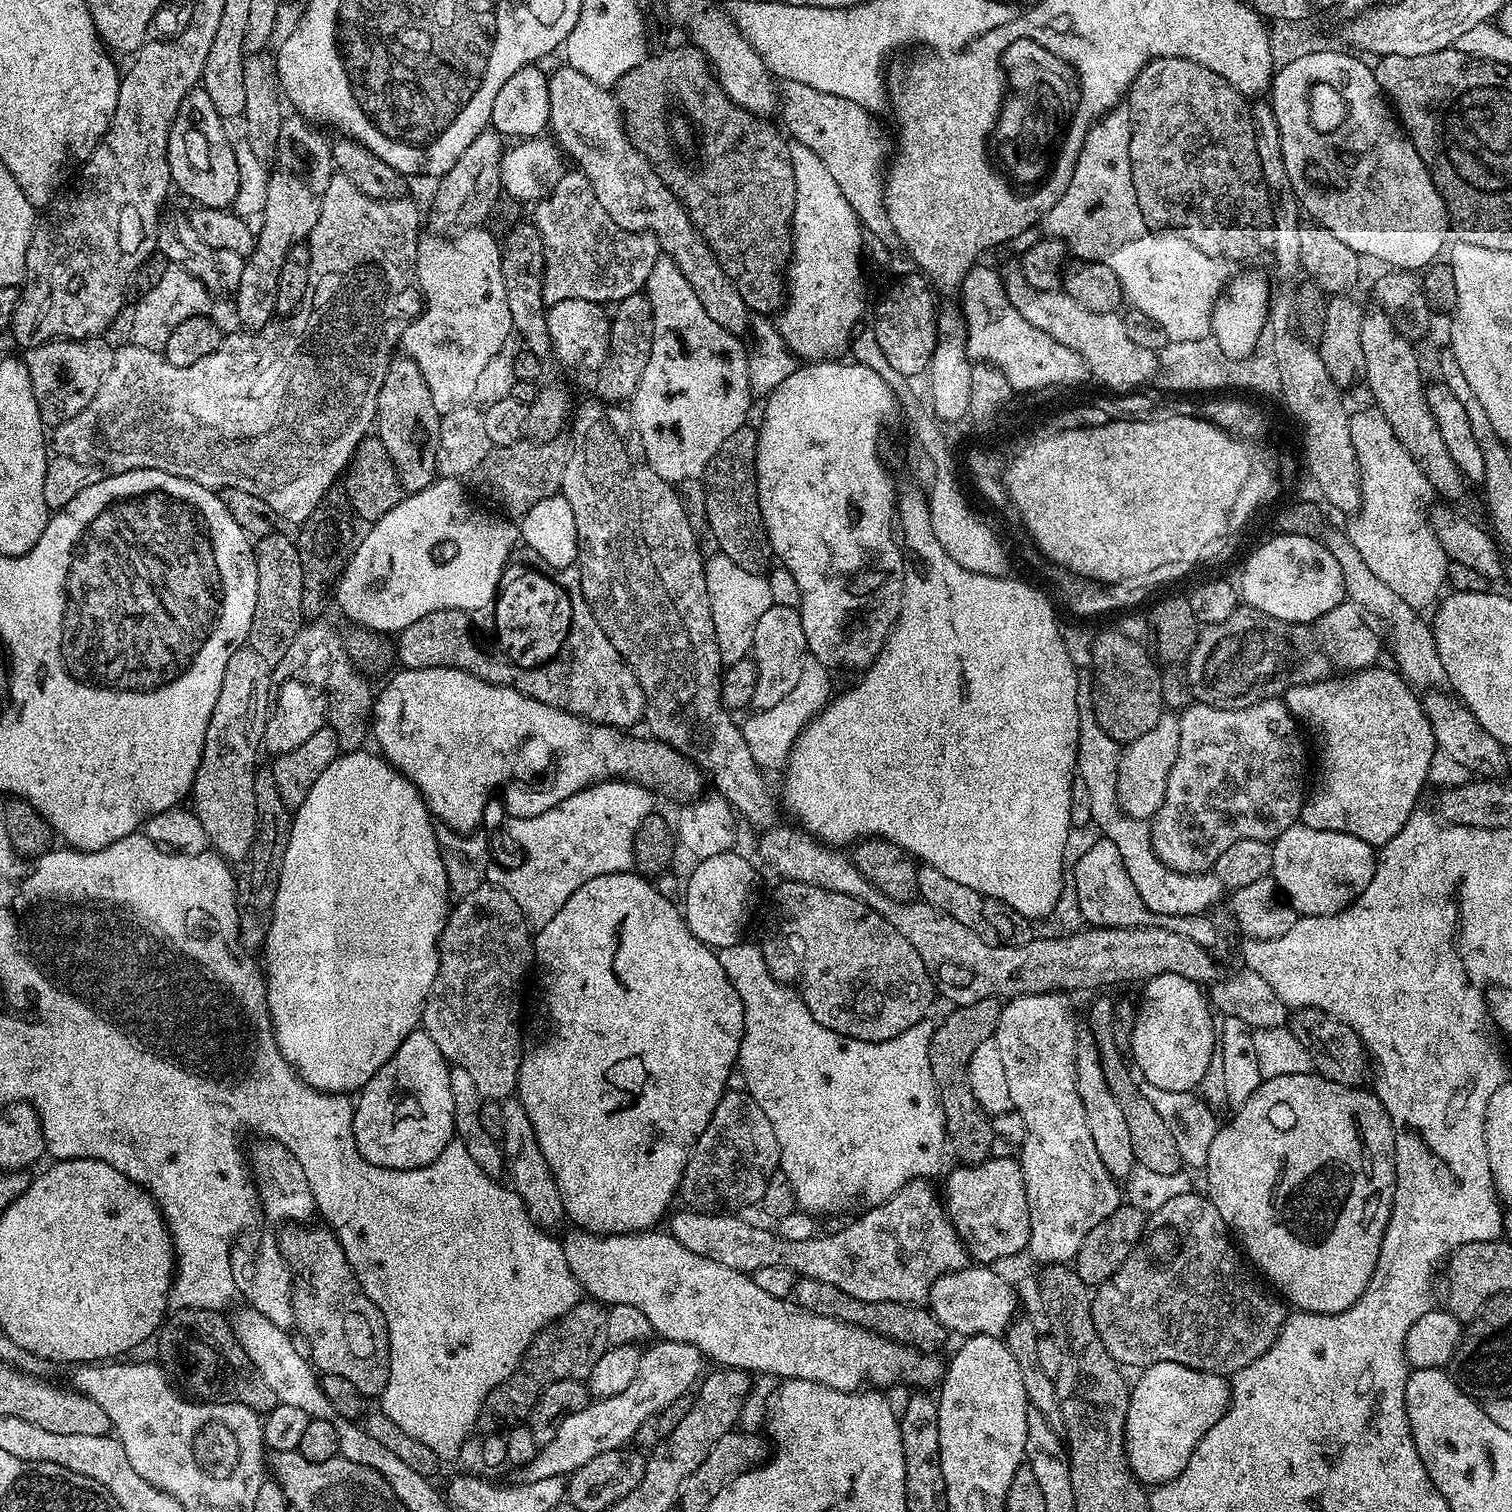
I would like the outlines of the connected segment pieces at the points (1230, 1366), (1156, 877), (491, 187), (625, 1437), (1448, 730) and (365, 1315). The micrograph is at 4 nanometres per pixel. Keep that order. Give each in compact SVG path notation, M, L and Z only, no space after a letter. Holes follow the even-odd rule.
M1193 1190L1186 1194L1178 1194L1178 1198L1170 1198L1168 1202L1168 1206L1188 1206L1190 1220L1182 1216L1182 1222L1184 1226L1192 1228L1190 1234L1194 1232L1192 1242L1186 1244L1186 1248L1190 1246L1192 1252L1180 1252L1180 1246L1176 1242L1170 1242L1174 1234L1172 1222L1176 1218L1180 1220L1178 1216L1180 1212L1174 1212L1172 1208L1164 1210L1162 1206L1158 1206L1158 1210L1154 1210L1147 1217L1144 1239L1140 1241L1144 1250L1154 1248L1154 1264L1134 1264L1134 1260L1126 1258L1126 1262L1122 1262L1118 1271L1095 1289L1092 1297L1094 1326L1098 1330L1098 1338L1102 1338L1102 1346L1106 1346L1106 1350L1120 1366L1129 1364L1130 1367L1136 1368L1135 1370L1143 1370L1158 1362L1178 1362L1182 1366L1209 1372L1218 1378L1228 1378L1238 1370L1250 1366L1254 1358L1262 1358L1262 1354L1270 1350L1272 1343L1280 1337L1284 1321L1290 1315L1285 1301L1275 1291L1265 1287L1261 1277L1255 1271L1252 1273L1244 1266L1245 1261L1241 1259L1241 1249L1234 1243L1231 1235L1222 1236L1222 1244L1218 1244L1220 1242L1218 1240L1218 1218L1222 1218L1222 1214L1218 1214L1218 1210L1207 1195L1200 1193L1199 1196L1198 1192ZM1196 1218L1210 1218L1210 1220L1202 1224L1202 1220L1196 1220ZM1202 1246L1206 1248L1204 1250L1206 1268L1198 1266L1198 1258L1204 1256L1200 1250ZM1180 1254L1192 1254L1190 1256L1192 1264L1188 1264L1188 1256L1186 1260L1184 1256L1178 1258Z
M1078 671L1080 721L1076 770L1082 782L1086 782L1090 793L1092 824L1100 827L1099 835L1103 839L1114 842L1118 854L1122 854L1126 874L1130 874L1130 882L1134 882L1134 890L1138 890L1138 898L1146 902L1151 912L1167 916L1199 916L1207 913L1208 907L1226 892L1218 882L1218 878L1211 871L1186 874L1166 867L1152 848L1152 830L1149 821L1130 818L1121 810L1120 803L1116 800L1116 779L1122 748L1114 738L1110 738L1110 734L1106 734L1106 730L1102 730L1102 726L1098 726L1098 718L1092 709L1093 684L1091 671Z
M485 130L466 146L462 158L450 166L444 176L439 177L436 197L432 200L432 216L436 219L437 229L463 230L478 228L492 212L496 204L496 195L501 195L500 157L506 151L505 137L495 130Z
M660 1340L653 1348L645 1347L640 1357L640 1369L636 1372L634 1382L630 1382L630 1386L626 1386L626 1390L622 1390L622 1394L593 1399L585 1408L578 1410L578 1414L570 1414L570 1418L566 1418L566 1422L562 1422L562 1426L558 1426L558 1434L554 1434L554 1438L550 1438L550 1442L543 1444L539 1449L540 1453L525 1466L523 1479L530 1481L555 1476L564 1478L582 1466L586 1466L586 1462L590 1462L590 1458L598 1458L598 1454L606 1454L606 1450L625 1447L632 1442L636 1431L651 1416L656 1416L663 1408L670 1407L679 1396L686 1395L685 1397L687 1397L693 1391L694 1385L705 1375L704 1364L706 1365L706 1357L703 1353L686 1342Z
M1428 690L1423 693L1422 703L1436 739L1437 749L1443 755L1445 752L1454 763L1461 764L1469 770L1481 768L1504 774L1508 768L1508 760L1504 757L1506 755L1504 745L1498 742L1498 738L1494 738L1494 734L1486 734L1478 718L1474 718L1474 714L1463 700L1444 690Z
M292 1222L278 1236L280 1252L292 1272L295 1331L304 1335L304 1340L308 1343L307 1355L323 1375L341 1376L346 1378L346 1382L354 1382L354 1386L365 1398L379 1397L388 1381L388 1327L384 1325L384 1316L360 1288L350 1262L331 1228L308 1227L312 1226L304 1222Z

